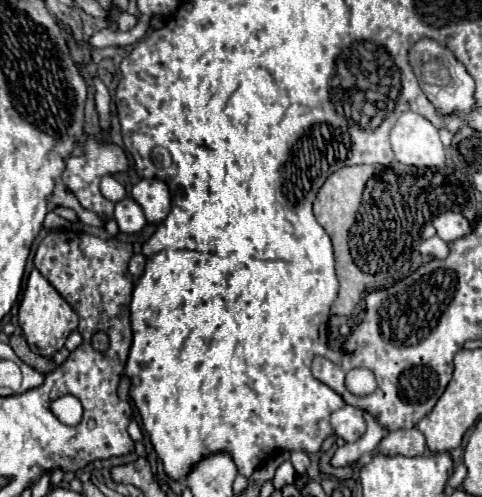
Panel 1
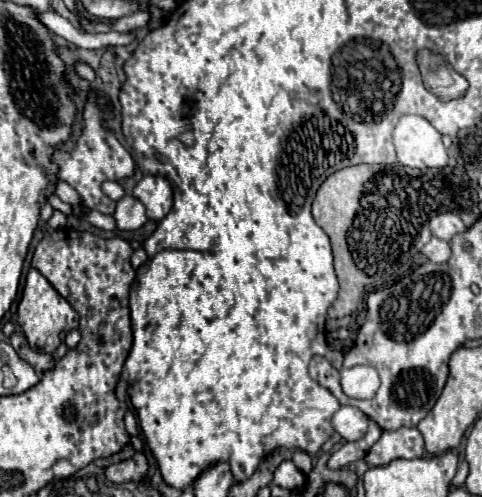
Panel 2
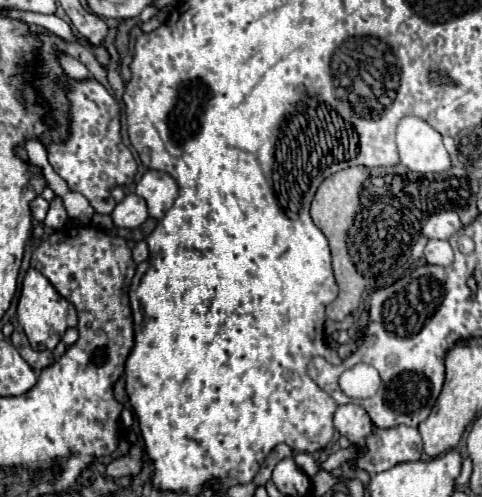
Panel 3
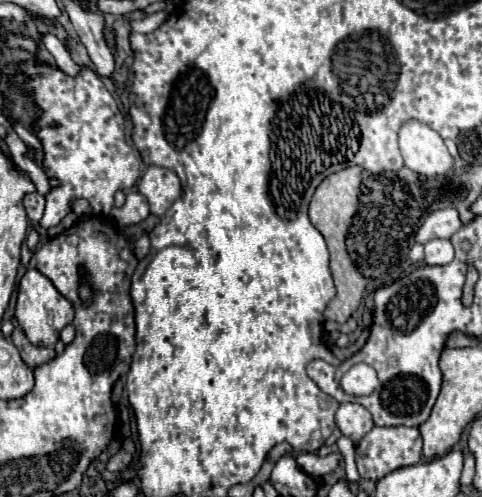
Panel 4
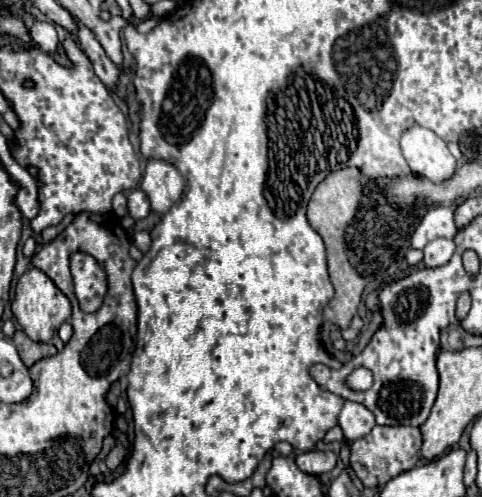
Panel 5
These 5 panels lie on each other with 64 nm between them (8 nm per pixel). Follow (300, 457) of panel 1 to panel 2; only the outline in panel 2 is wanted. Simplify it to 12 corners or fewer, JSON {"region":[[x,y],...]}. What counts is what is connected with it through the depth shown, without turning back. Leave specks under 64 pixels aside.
{"region":[[294,452],[292,462],[304,474],[312,470],[306,452]]}

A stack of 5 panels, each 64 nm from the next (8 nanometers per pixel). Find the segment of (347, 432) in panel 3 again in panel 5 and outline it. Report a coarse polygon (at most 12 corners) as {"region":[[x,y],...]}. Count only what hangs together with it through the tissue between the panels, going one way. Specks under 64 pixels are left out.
{"region":[[344,402],[338,426],[350,442],[374,428],[374,414]]}

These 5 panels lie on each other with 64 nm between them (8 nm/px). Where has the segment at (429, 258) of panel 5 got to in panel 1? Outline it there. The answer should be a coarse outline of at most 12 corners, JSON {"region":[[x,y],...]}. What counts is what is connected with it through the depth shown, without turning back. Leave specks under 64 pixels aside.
{"region":[[442,238],[420,242],[424,256],[446,258],[450,246]]}

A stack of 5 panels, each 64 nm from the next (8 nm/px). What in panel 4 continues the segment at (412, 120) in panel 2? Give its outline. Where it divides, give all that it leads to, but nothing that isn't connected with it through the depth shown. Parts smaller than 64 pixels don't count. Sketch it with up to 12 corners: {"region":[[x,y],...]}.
{"region":[[404,122],[398,144],[406,168],[440,176],[454,164],[442,136]]}

